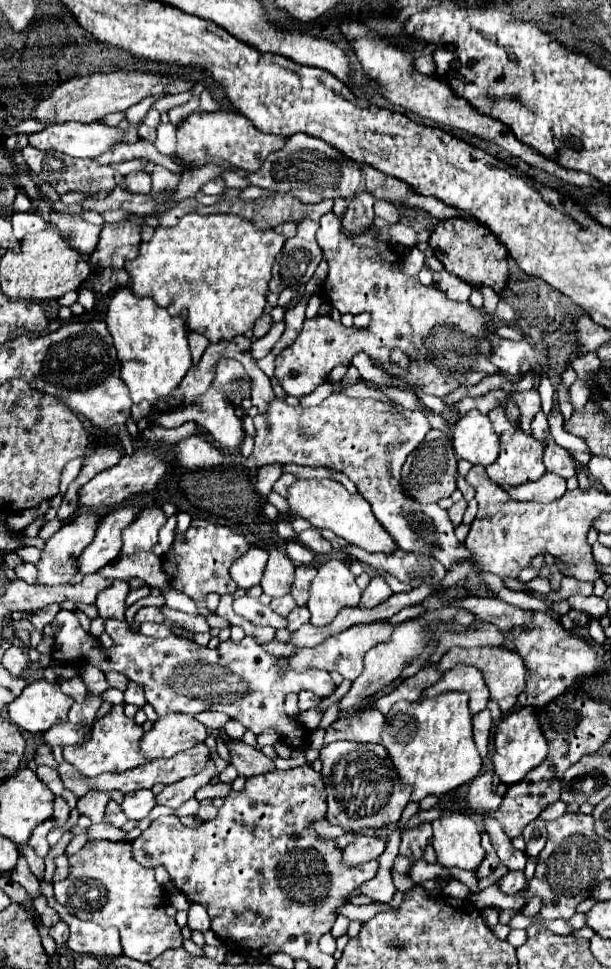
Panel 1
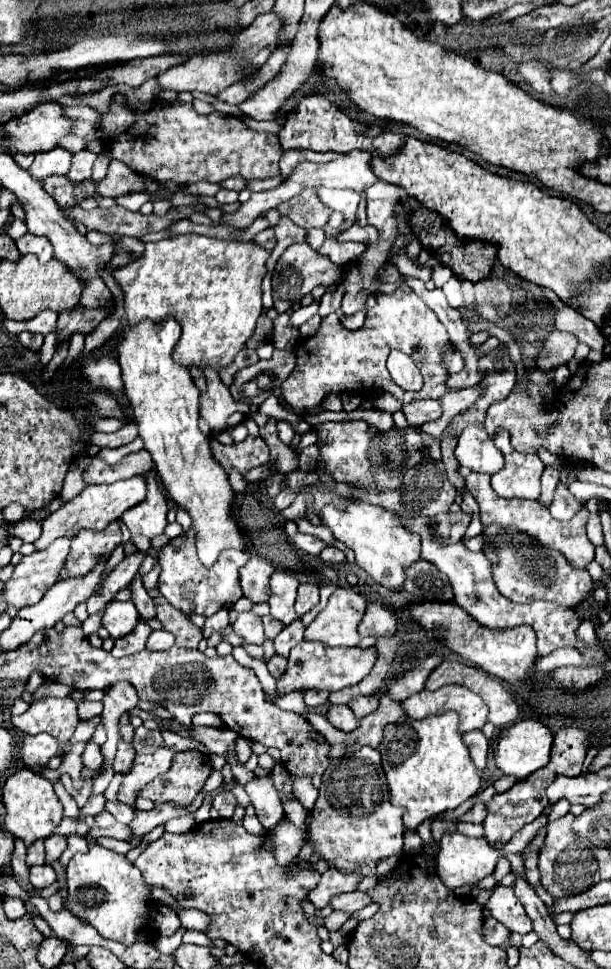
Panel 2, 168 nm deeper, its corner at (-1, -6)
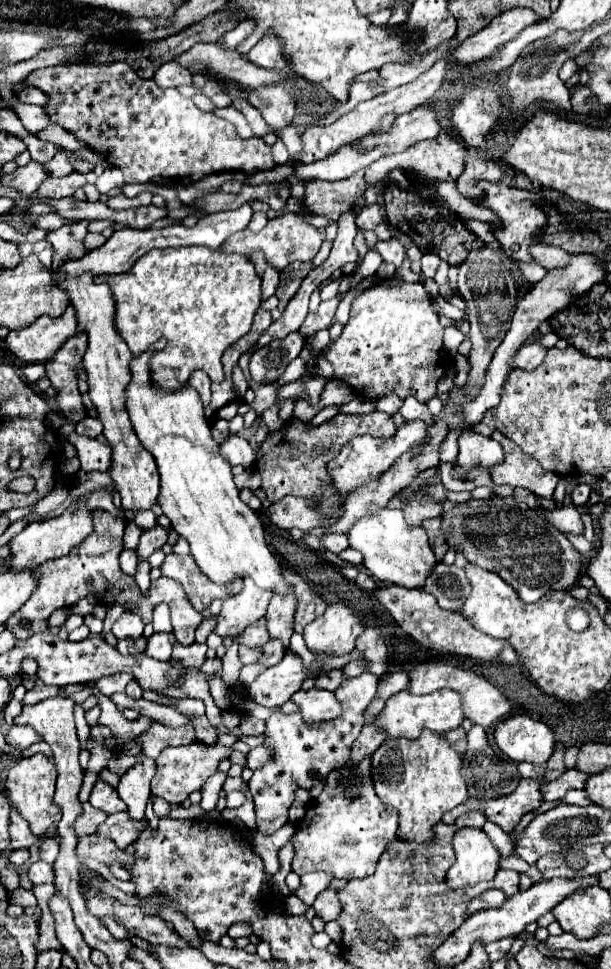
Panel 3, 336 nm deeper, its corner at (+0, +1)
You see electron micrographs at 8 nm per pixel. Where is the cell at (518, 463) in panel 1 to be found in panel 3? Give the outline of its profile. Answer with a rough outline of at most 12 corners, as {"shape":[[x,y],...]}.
{"shape":[[502,432],[492,438],[504,462],[490,468],[496,486],[522,486],[552,498],[558,476]]}

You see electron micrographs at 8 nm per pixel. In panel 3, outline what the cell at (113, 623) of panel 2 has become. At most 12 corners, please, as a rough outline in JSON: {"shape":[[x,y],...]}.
{"shape":[[124,612],[112,626],[116,638],[142,636],[144,622]]}

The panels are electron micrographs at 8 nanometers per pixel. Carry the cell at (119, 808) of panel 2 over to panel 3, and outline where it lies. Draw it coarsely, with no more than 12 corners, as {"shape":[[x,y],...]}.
{"shape":[[96,782],[90,804],[106,814],[126,812],[110,784]]}

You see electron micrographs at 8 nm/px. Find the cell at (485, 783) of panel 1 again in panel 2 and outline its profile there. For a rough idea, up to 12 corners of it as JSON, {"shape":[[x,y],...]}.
{"shape":[[477,803],[461,821],[483,823],[485,807]]}

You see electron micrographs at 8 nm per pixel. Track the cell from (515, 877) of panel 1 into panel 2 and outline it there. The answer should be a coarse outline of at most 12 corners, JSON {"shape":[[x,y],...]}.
{"shape":[[495,887],[485,907],[513,933],[533,931],[511,887]]}

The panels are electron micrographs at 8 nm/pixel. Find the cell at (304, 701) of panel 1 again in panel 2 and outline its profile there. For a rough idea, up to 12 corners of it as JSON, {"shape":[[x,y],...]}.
{"shape":[[305,691],[307,707],[325,705],[327,691]]}

